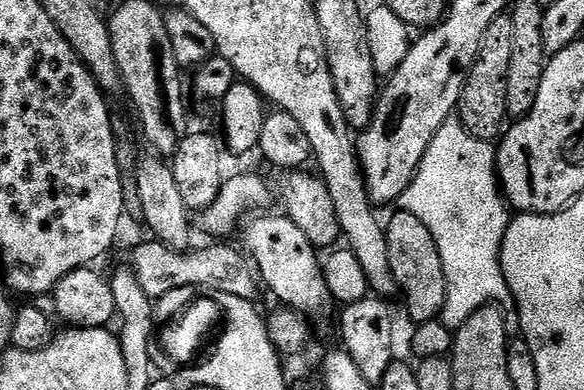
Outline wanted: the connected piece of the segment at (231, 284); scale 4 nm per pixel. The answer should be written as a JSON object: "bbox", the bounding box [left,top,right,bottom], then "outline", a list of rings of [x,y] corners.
{"bbox":[132,240,259,301],"outline":[[[157,240],[142,242],[134,250],[134,258],[138,263],[132,266],[136,277],[140,278],[140,288],[151,300],[162,300],[182,286],[200,288],[204,286],[209,291],[224,291],[253,301],[256,298],[259,283],[253,271],[242,266],[243,253],[224,244],[210,244],[198,250],[173,250],[170,246]]]}

